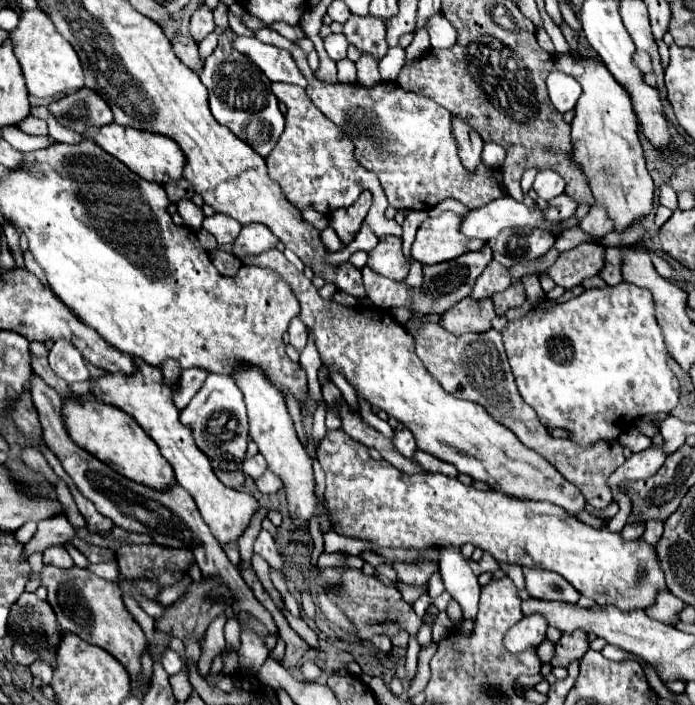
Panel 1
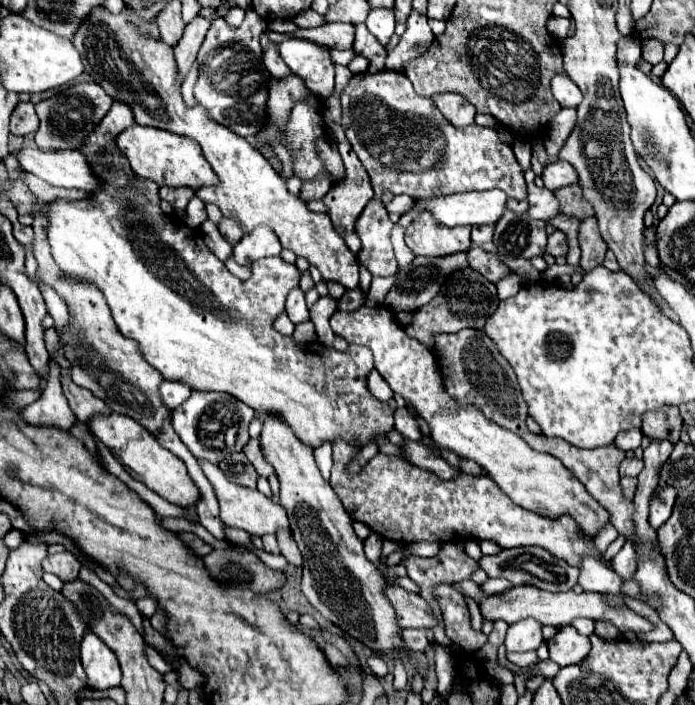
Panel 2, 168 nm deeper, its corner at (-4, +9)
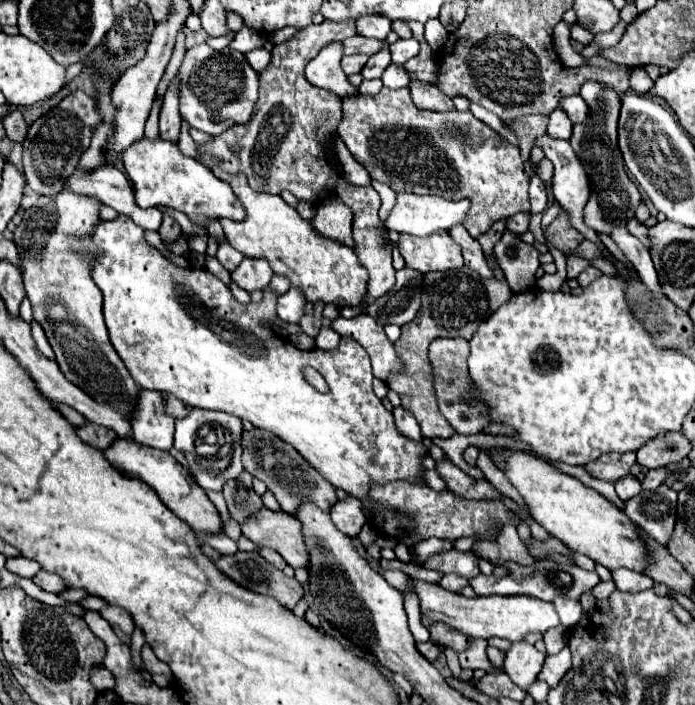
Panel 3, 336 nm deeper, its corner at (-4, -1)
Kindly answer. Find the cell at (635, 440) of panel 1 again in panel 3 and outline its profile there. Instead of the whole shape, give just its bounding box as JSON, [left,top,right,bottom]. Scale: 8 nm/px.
[585,452,635,482]

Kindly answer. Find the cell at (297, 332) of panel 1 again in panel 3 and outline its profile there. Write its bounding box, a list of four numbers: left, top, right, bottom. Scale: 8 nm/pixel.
[277,286,307,324]

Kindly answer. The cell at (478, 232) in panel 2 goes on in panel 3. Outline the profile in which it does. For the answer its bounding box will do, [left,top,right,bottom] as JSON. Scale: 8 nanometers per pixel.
[339,88,529,238]

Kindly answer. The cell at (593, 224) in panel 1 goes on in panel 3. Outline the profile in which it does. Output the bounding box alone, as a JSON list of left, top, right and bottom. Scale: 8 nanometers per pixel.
[577,266,601,288]

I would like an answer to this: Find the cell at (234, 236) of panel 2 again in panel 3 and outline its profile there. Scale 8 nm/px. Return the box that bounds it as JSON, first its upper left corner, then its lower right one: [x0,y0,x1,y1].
[217,240,243,272]

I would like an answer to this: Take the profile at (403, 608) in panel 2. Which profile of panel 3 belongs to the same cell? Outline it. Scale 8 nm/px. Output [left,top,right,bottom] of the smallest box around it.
[429,622,471,652]

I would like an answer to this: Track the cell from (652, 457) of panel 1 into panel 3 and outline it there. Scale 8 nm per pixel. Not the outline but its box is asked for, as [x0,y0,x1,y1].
[615,476,641,500]

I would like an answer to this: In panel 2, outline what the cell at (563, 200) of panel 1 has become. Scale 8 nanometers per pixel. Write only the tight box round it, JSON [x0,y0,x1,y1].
[524,167,559,220]

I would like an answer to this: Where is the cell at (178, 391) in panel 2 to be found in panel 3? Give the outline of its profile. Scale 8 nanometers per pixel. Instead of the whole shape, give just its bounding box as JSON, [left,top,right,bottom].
[131,392,175,450]

